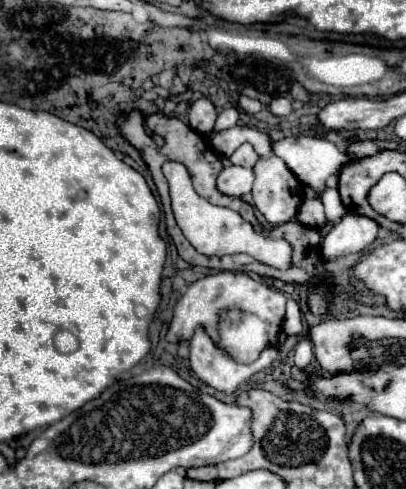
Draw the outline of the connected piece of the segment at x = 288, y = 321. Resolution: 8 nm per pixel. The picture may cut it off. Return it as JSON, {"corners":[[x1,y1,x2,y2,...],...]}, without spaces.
{"corners":[[287,300,287,314,283,318,281,330,287,336,301,336,305,332,305,326,301,322,301,312,299,312,299,304,295,300]]}

